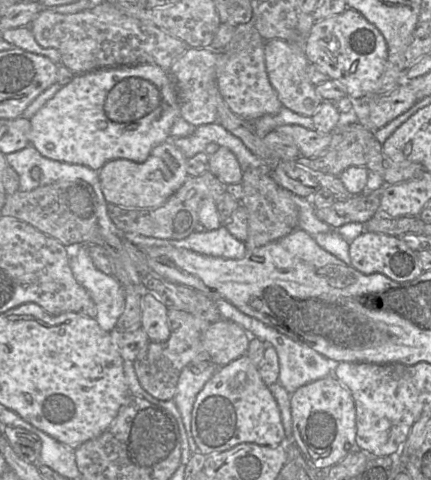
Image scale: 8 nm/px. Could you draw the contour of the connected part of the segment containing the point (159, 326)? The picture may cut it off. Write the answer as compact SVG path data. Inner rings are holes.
M147 292L141 297L142 329L151 342L165 342L169 339L170 329L167 323L168 307L157 296Z

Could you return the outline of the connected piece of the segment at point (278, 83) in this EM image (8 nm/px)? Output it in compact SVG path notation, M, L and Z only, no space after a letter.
M280 39L265 41L264 59L269 82L276 91L282 106L301 116L312 117L323 100L317 95L315 86L308 79L307 68L310 63L302 45Z

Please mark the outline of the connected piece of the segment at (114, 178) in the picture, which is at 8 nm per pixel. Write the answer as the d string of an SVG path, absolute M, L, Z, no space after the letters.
M168 142L154 147L142 163L127 159L107 162L99 171L101 191L107 203L124 207L157 208L162 206L188 177L187 158Z

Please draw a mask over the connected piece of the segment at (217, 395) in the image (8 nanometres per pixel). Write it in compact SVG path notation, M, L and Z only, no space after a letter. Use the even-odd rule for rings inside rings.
M247 355L220 367L198 393L192 410L191 431L204 455L224 452L243 443L269 447L286 445L277 401Z

